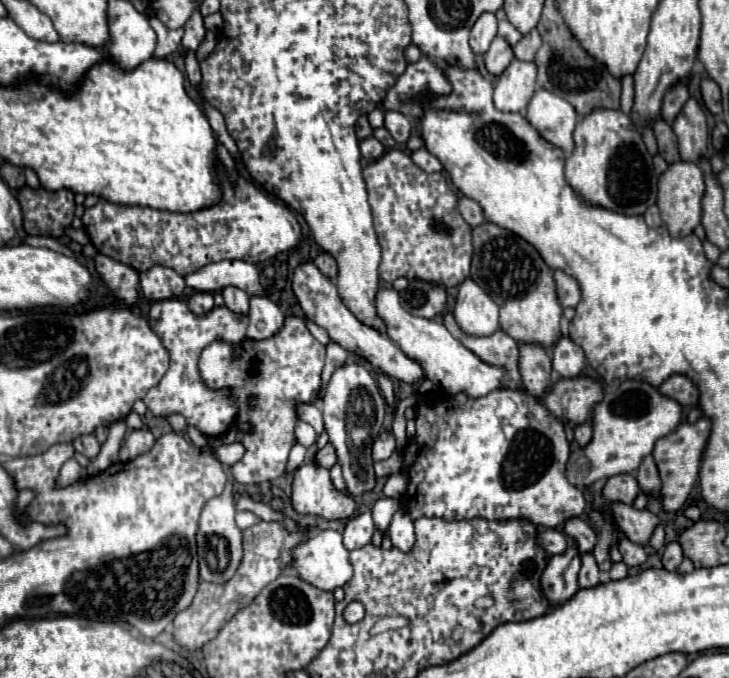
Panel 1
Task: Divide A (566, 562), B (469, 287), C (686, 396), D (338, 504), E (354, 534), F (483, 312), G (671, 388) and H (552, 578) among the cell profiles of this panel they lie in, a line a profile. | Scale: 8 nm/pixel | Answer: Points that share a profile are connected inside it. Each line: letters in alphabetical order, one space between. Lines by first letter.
A H
B F
C G
D
E

